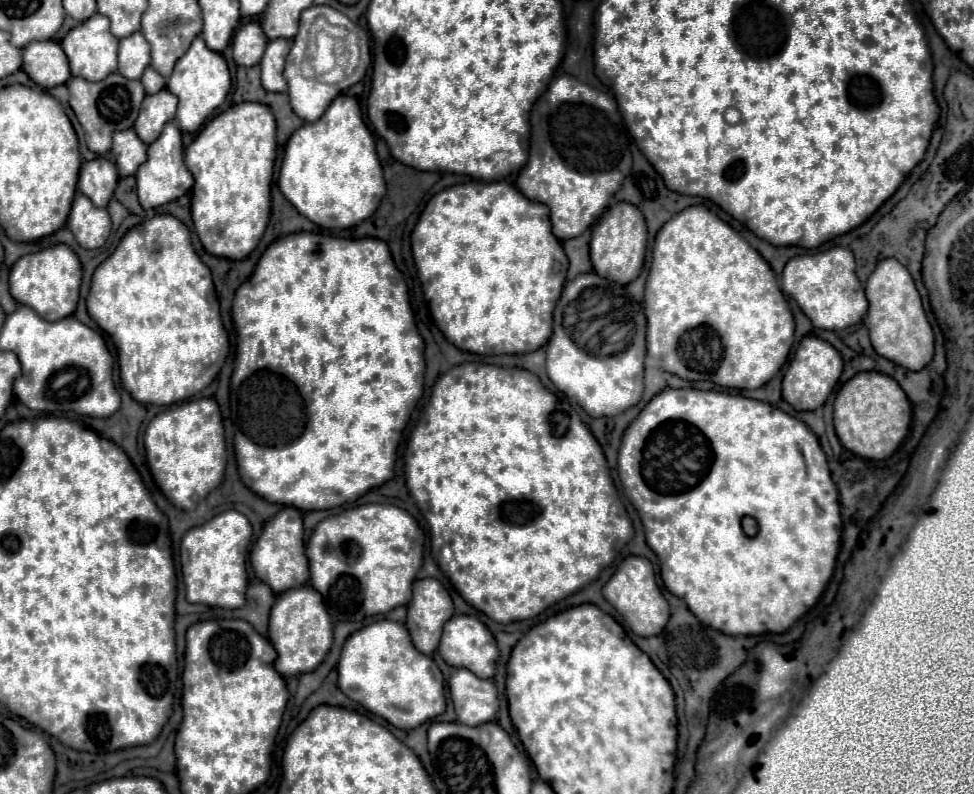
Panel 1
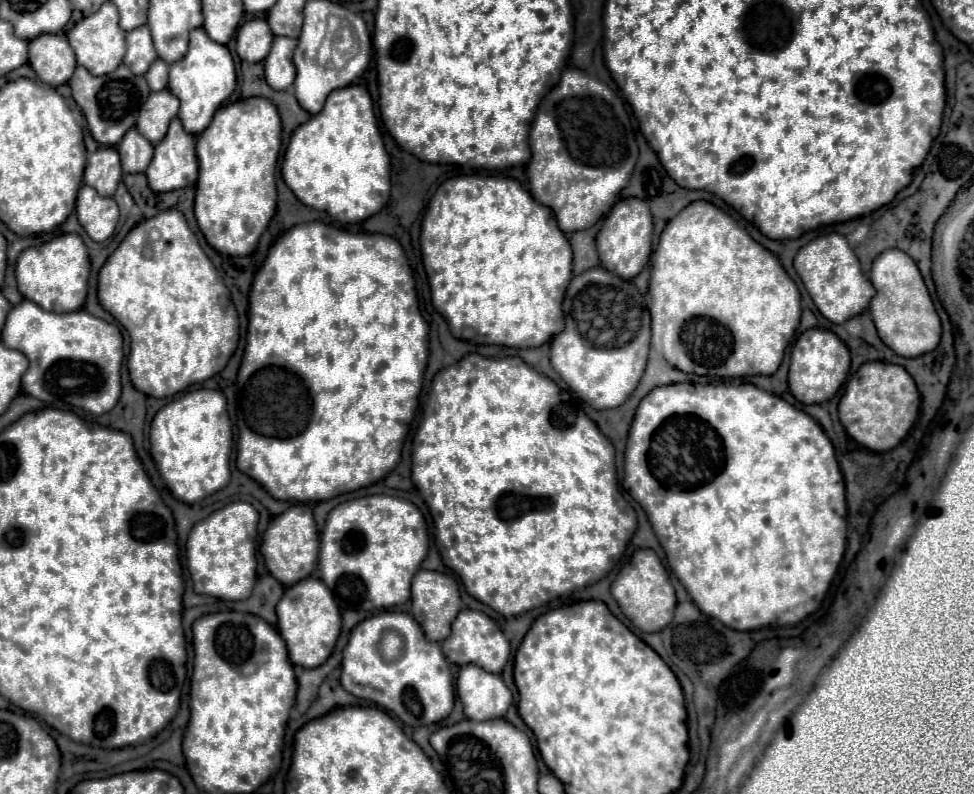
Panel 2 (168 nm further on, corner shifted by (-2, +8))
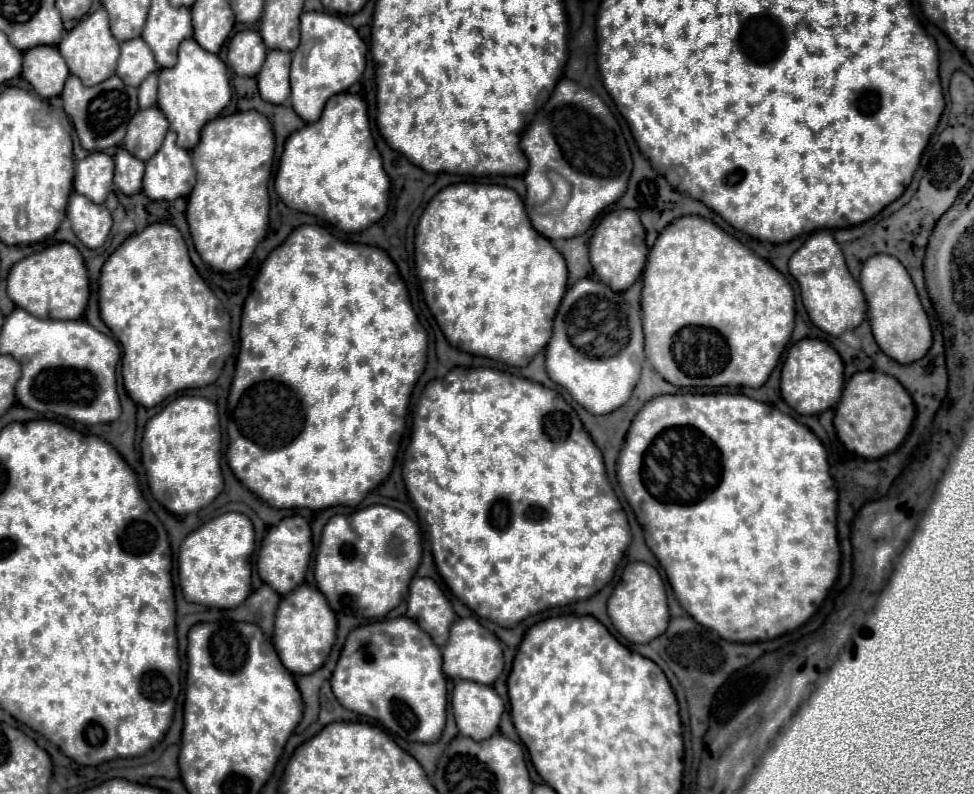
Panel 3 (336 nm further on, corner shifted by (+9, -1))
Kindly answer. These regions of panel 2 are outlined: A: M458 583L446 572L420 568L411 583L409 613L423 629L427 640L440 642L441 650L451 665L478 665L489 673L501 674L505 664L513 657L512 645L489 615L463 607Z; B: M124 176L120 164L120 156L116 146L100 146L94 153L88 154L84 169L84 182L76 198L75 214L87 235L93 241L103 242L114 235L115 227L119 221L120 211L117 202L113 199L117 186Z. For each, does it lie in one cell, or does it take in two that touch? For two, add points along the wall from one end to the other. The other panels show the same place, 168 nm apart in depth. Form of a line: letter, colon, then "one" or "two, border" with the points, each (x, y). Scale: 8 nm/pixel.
A: two, border (463, 607), (451, 622), (451, 632), (440, 642)
B: two, border (83, 183), (89, 184), (103, 196), (112, 196)

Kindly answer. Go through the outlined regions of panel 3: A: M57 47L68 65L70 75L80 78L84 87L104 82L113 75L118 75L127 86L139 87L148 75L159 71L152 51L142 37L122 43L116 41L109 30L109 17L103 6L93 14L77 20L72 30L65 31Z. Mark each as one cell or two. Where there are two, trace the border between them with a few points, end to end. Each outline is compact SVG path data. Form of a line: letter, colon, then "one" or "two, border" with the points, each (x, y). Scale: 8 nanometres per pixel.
A: two, border (119, 43), (117, 59), (115, 74)

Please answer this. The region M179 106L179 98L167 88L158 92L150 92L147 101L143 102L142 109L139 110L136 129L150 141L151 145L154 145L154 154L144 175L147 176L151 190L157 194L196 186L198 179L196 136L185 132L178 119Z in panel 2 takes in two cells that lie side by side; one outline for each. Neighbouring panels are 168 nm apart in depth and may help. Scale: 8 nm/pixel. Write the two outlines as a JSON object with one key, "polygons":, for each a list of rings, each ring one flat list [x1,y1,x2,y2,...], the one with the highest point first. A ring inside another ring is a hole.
{"polygons":[[[169,88,150,92,147,101,143,102,142,109,139,110,136,129,151,145,158,145,164,139,170,121,178,116,179,106,179,98]],[[175,116,174,120,170,121,164,139,162,139,158,145,154,146,154,154,151,163,149,163,146,171,144,171,149,187,151,187,153,192,160,194,179,190,187,186,196,186,198,169,196,136,185,132,180,119,178,119,178,116]]]}

